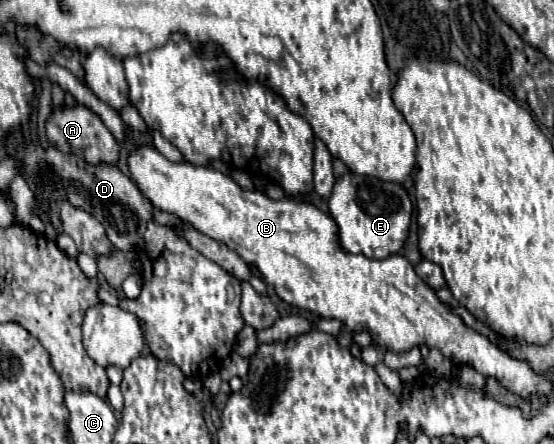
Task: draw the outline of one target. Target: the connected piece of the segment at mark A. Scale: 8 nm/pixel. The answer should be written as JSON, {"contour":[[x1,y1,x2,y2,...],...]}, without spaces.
{"contour":[[77,104,75,108,55,108,53,116,47,120,47,138,49,142,65,154,75,154,83,158,87,164,97,166,97,164,117,164,119,162,119,144,113,138,113,134,105,128,101,118,91,112,87,106]]}

